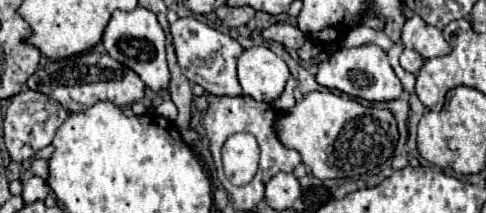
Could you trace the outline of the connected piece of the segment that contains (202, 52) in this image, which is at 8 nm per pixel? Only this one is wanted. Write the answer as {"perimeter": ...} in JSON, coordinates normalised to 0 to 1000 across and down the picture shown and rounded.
{"perimeter":[[[395,75],[366,85],[350,122],[350,160],[354,160],[354,207],[366,263],[366,300],[391,385],[412,394],[428,441],[444,441],[444,451],[494,451],[498,441],[494,385],[486,366],[486,291],[502,225],[481,178],[416,113],[412,94]]]}

